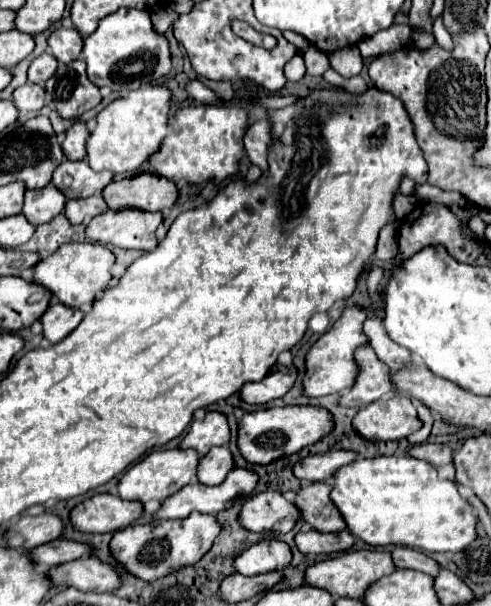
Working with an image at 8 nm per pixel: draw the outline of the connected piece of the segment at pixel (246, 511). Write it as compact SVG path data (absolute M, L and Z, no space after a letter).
M262 491L248 495L242 503L240 511L240 523L248 531L256 533L278 533L284 535L288 533L294 523L298 521L298 509L294 503L286 501L280 491Z

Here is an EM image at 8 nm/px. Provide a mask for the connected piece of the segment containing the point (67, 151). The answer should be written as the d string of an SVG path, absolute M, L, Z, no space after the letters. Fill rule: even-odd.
M76 121L68 131L66 131L66 139L62 143L62 151L64 157L70 161L82 161L86 159L86 139L88 139L88 129L84 123Z

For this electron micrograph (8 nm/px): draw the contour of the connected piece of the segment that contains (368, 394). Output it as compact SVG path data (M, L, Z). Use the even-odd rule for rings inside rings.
M362 345L354 353L354 361L358 365L358 375L354 385L340 395L338 405L342 407L356 407L362 409L368 403L384 397L386 393L394 393L390 369L384 365L370 345Z

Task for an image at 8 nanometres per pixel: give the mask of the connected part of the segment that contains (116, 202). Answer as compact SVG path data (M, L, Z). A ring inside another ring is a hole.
M138 173L112 181L104 187L102 197L112 211L140 209L140 211L164 211L176 203L176 185L154 173Z

